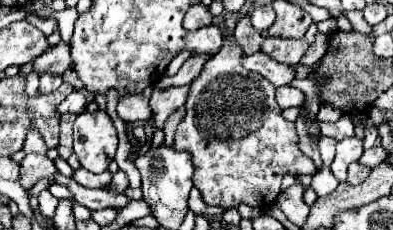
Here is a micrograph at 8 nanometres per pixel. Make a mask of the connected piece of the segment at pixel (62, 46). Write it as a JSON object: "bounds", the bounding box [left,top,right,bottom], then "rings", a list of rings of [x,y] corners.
{"bounds":[33,42,71,76],"rings":[[[59,42],[33,62],[33,70],[43,76],[43,74],[53,74],[53,76],[63,76],[63,72],[71,66],[71,54],[69,54],[69,44]]]}

